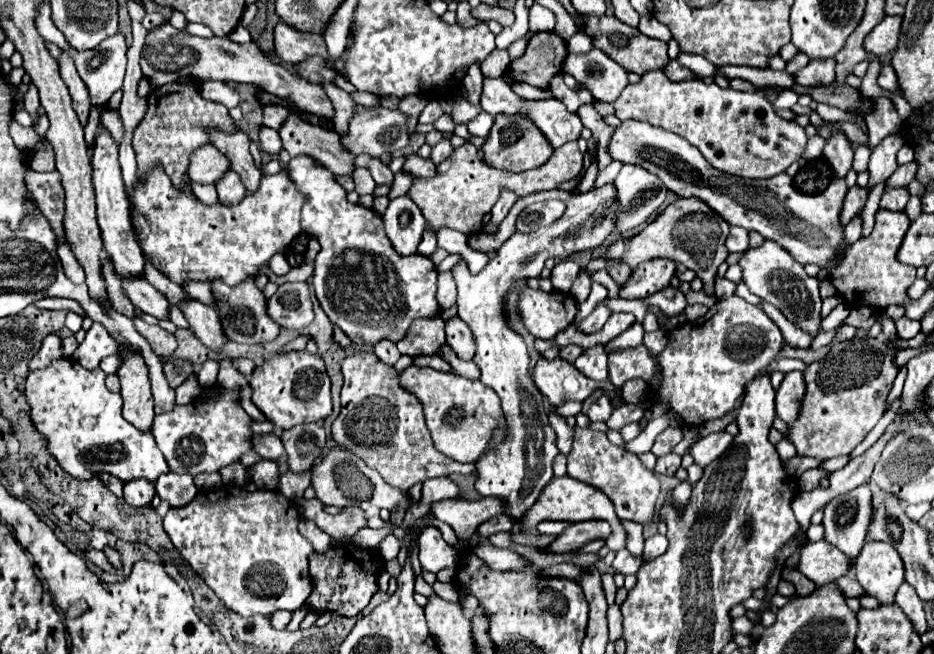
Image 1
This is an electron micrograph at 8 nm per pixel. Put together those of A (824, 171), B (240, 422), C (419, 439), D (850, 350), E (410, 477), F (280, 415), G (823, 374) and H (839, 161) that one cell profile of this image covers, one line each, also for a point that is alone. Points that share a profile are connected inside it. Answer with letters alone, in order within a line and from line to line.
A
B
C E
D G
F
H

